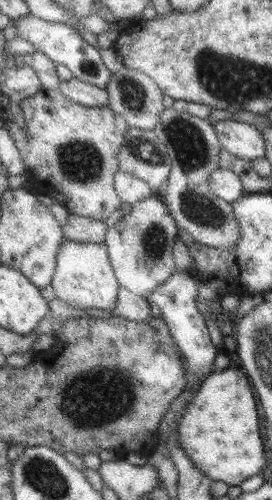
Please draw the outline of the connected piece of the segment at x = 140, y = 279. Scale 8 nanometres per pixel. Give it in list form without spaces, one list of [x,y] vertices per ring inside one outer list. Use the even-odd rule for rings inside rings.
[[[150,193],[145,199],[133,204],[129,213],[120,216],[113,228],[106,229],[103,241],[118,284],[147,300],[147,295],[176,271],[171,247],[177,240],[177,230],[177,224],[160,195]]]

